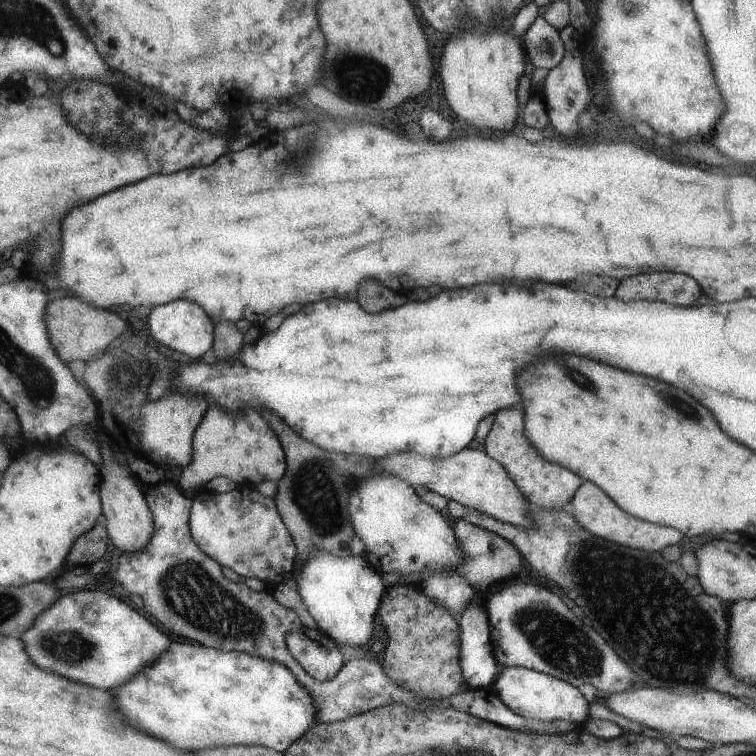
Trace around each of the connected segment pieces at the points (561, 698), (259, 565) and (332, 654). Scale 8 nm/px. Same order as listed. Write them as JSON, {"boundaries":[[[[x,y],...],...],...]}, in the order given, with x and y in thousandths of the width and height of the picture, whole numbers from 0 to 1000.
{"boundaries":[[[[668,881],[651,903],[652,913],[664,925],[667,934],[675,935],[681,944],[713,955],[750,954],[771,959],[776,950],[776,926],[755,903],[689,881]]],[[[320,642],[312,643],[308,648],[295,652],[279,651],[278,648],[262,648],[254,657],[254,663],[257,667],[253,668],[253,680],[250,685],[251,706],[255,709],[261,721],[274,734],[278,734],[280,739],[284,739],[284,743],[290,743],[292,749],[306,751],[308,757],[312,757],[315,762],[319,763],[319,767],[327,763],[340,765],[353,776],[361,776],[366,772],[378,772],[389,754],[389,738],[393,735],[393,724],[389,721],[389,712],[385,712],[384,702],[380,701],[377,692],[373,689],[372,681],[366,677],[361,659],[349,657],[347,653],[343,653],[339,644]]],[[[398,829],[388,833],[378,854],[384,865],[396,874],[396,881],[417,899],[429,902],[446,893],[454,881],[454,868],[446,860],[446,852],[422,832]]]]}

